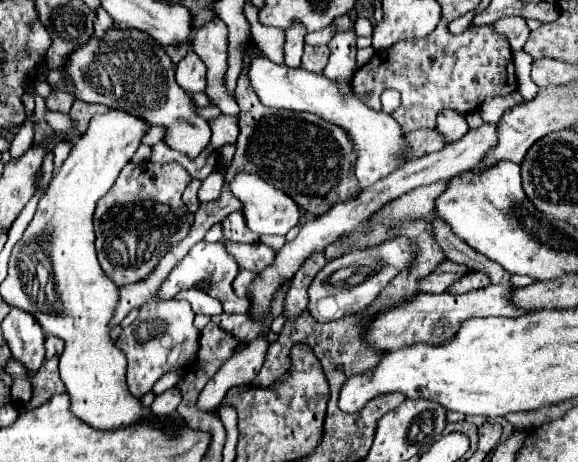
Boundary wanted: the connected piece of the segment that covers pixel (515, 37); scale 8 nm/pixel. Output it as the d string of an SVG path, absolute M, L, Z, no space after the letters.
M509 17L504 22L496 22L494 29L508 39L512 51L522 50L530 34L526 20L521 17Z

